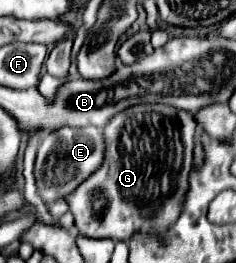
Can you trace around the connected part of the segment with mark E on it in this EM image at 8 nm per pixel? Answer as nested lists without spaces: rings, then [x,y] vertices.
[[[61,126],[47,134],[35,158],[35,186],[45,206],[71,194],[87,176],[91,176],[103,160],[103,130],[101,128],[71,128]]]

